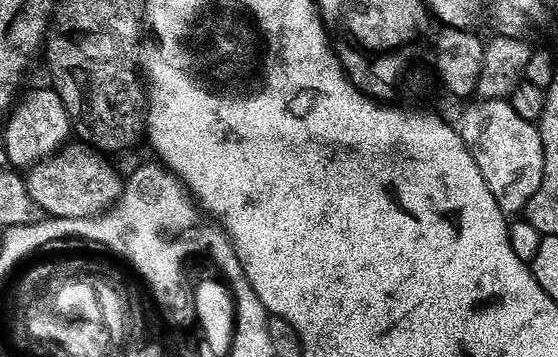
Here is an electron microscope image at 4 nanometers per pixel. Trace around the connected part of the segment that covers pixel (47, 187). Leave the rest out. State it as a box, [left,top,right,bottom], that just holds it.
[23,143,123,217]

